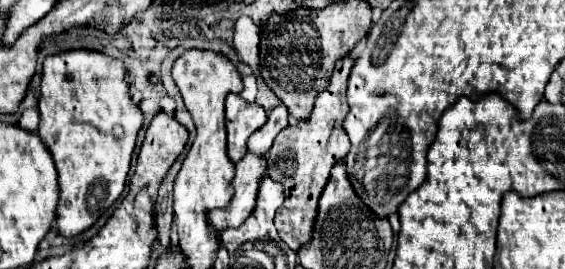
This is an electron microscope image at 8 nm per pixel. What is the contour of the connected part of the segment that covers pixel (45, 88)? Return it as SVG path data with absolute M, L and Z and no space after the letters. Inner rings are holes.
M65 50L45 58L39 96L39 130L37 134L53 154L59 172L59 204L57 230L63 236L75 236L87 230L123 192L131 156L137 142L137 132L143 126L143 112L129 94L125 82L127 70L123 60L111 58L97 50Z

